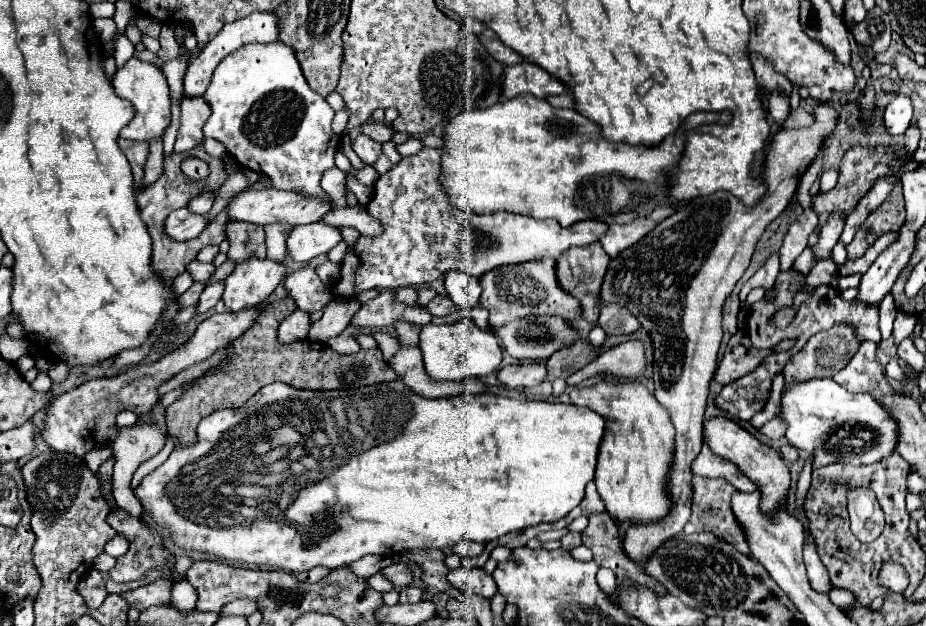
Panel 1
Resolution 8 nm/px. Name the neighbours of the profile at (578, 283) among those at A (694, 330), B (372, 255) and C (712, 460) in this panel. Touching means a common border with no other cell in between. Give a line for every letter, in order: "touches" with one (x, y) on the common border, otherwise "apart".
A: touches (602, 282)
B: touches (575, 246)
C: apart

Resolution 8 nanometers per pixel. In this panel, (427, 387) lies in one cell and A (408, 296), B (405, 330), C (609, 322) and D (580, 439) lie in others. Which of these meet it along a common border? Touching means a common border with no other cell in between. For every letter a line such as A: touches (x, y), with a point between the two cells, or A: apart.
A: apart
B: touches (408, 344)
C: apart
D: touches (435, 397)

